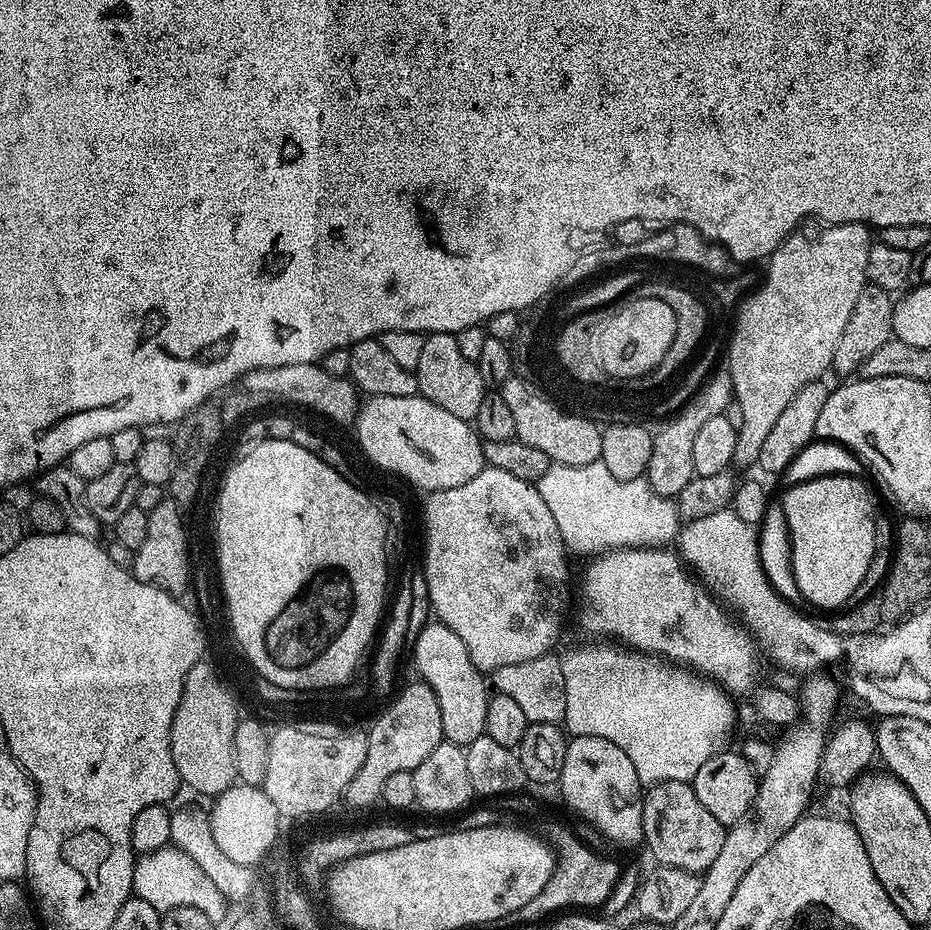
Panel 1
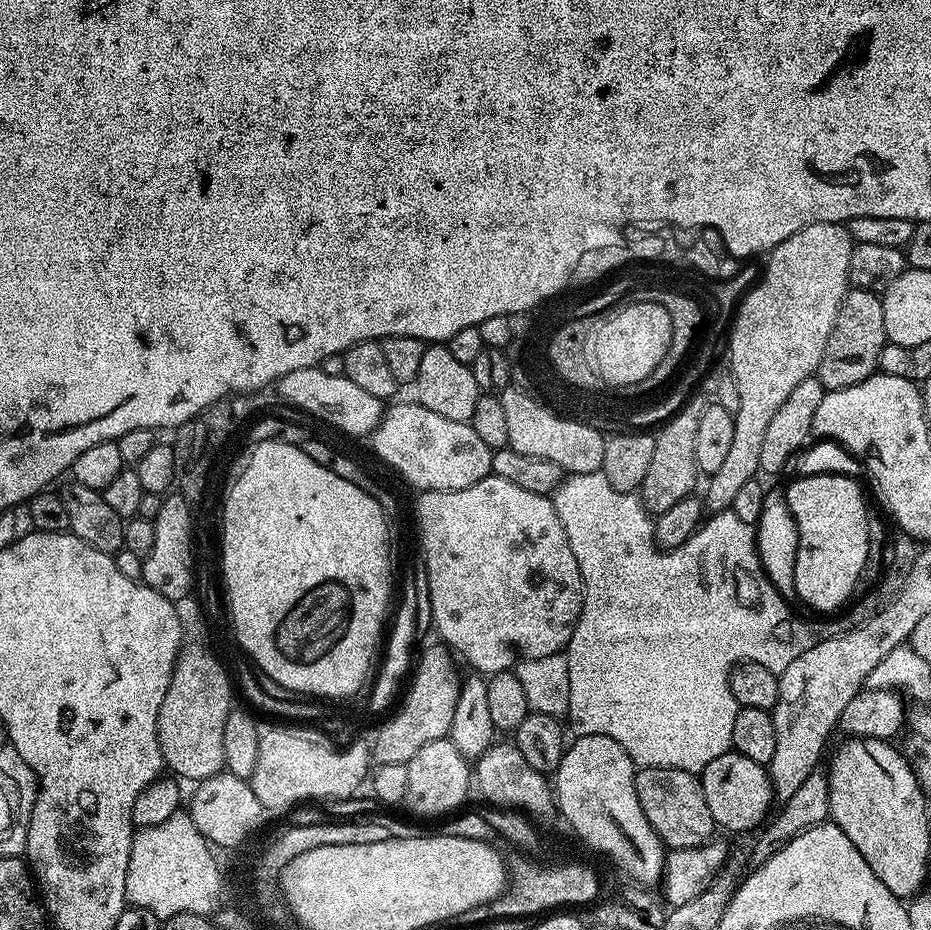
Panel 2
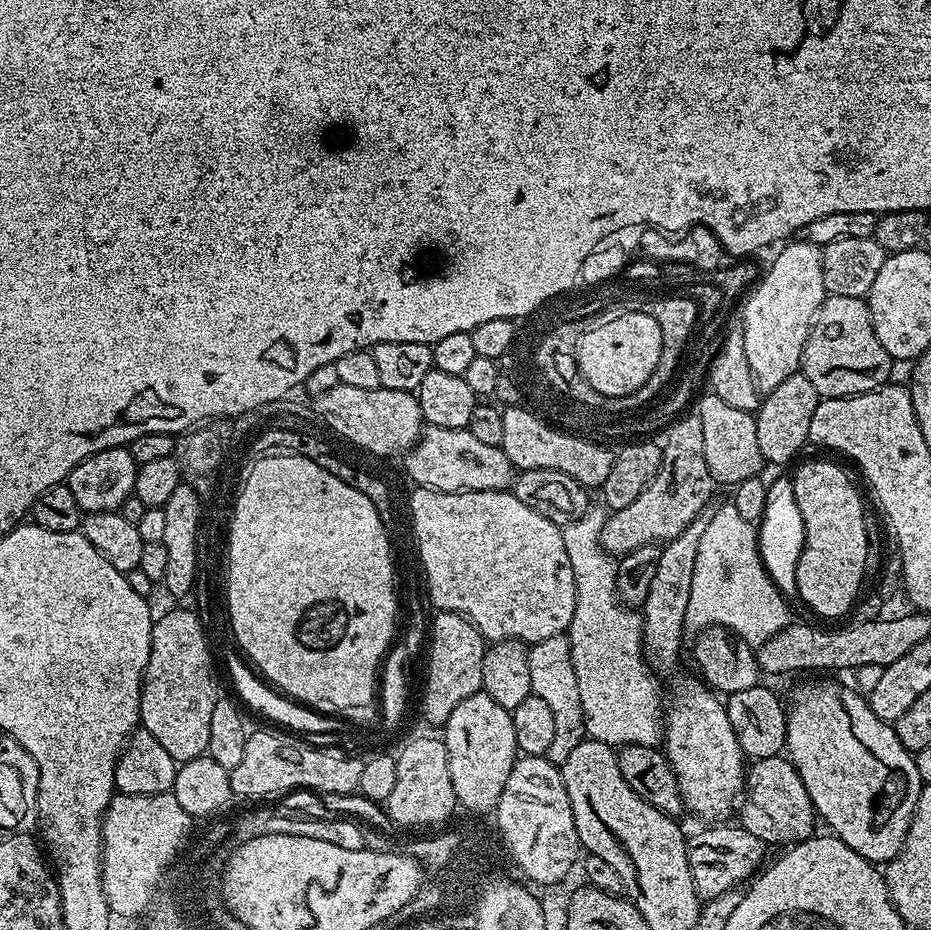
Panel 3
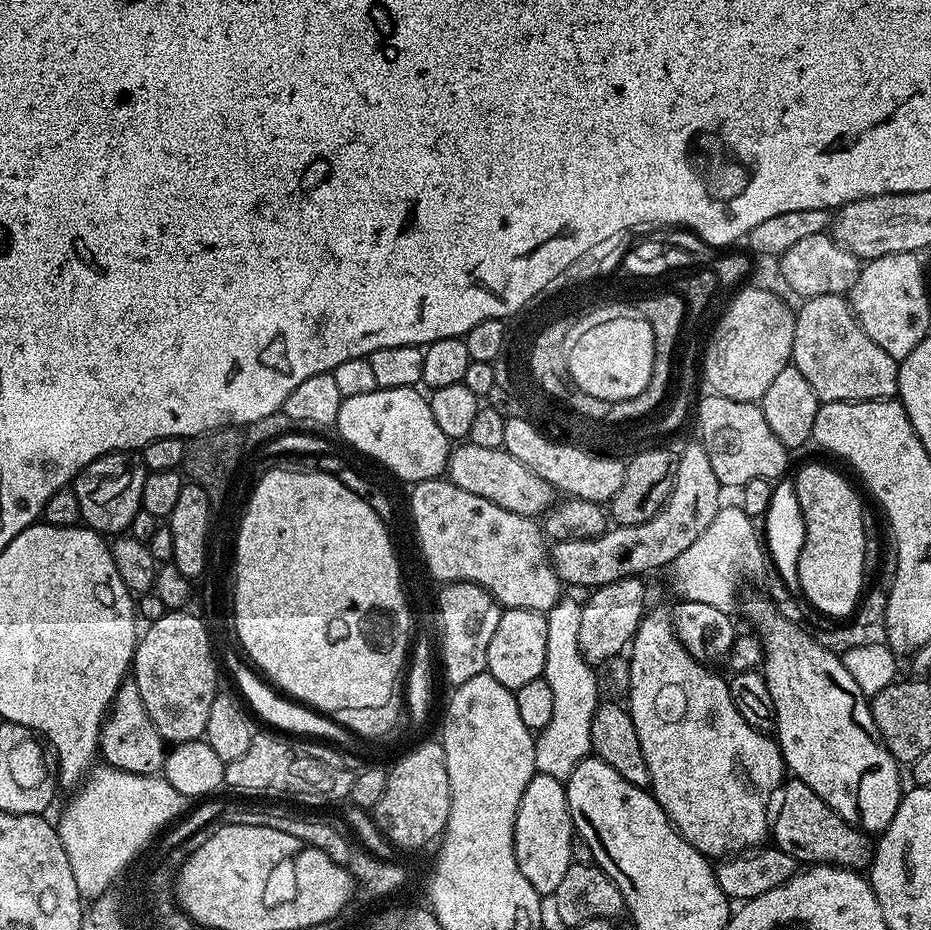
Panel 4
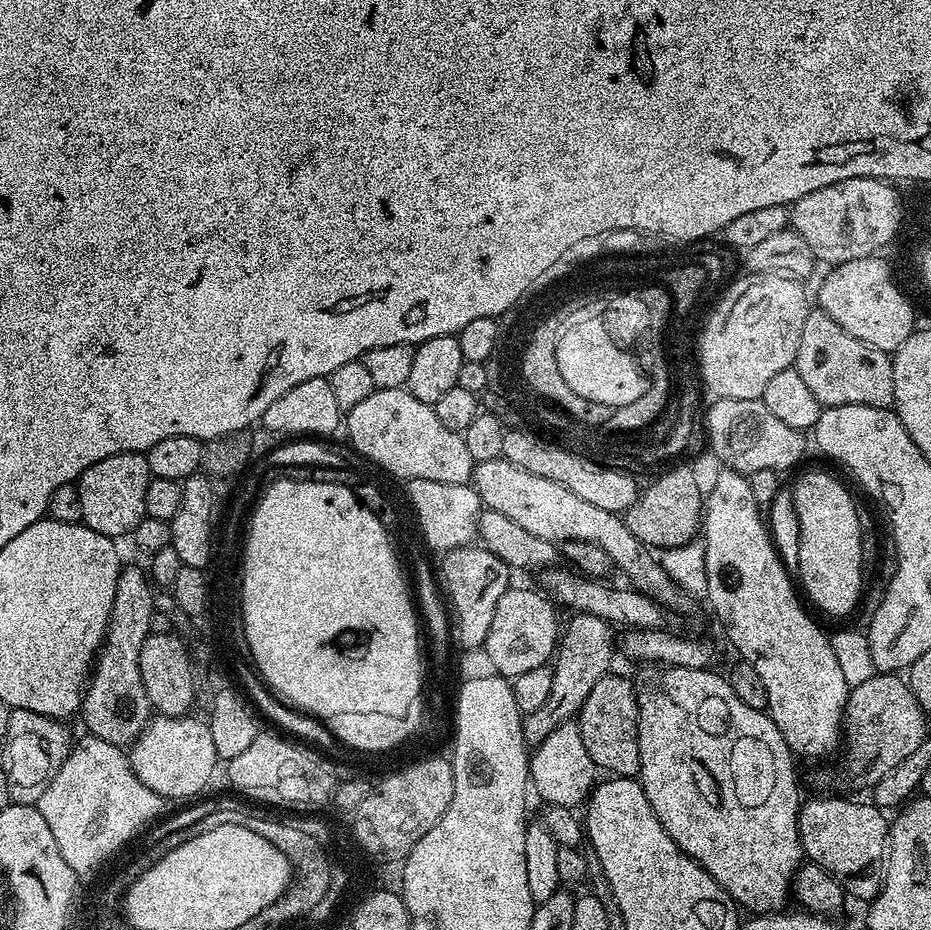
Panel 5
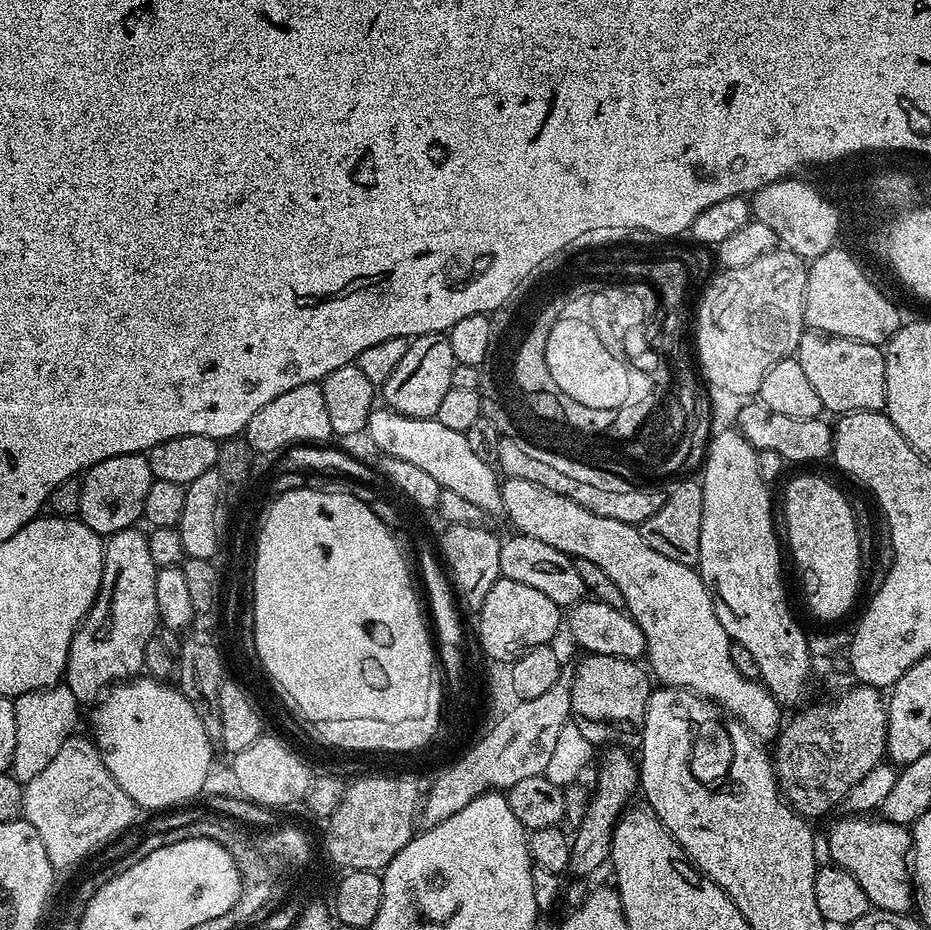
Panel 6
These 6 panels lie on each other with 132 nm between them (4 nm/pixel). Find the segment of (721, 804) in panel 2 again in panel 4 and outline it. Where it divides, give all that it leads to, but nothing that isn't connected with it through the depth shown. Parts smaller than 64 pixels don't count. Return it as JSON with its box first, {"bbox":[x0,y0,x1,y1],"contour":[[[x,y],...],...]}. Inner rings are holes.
{"bbox":[770,779,873,870],"contour":[[[789,779],[779,789],[779,796],[780,805],[777,808],[775,805],[774,815],[770,820],[770,836],[775,847],[790,854],[790,858],[804,866],[815,863],[834,864],[838,868],[864,870],[871,865],[873,841],[860,829],[850,826],[841,816],[834,814],[830,806],[821,804],[818,794],[814,794],[814,790],[806,786],[806,782]]]}

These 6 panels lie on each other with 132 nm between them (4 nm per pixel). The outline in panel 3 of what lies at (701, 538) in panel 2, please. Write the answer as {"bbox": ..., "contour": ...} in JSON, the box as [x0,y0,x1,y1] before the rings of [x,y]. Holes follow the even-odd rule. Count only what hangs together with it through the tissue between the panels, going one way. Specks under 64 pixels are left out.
{"bbox":[563,502,790,746],"contour":[[[724,502],[720,509],[717,507],[713,511],[710,526],[706,526],[706,534],[702,534],[702,542],[698,545],[698,558],[694,562],[694,583],[690,585],[690,602],[686,606],[685,625],[689,629],[696,628],[695,630],[720,625],[751,646],[759,646],[790,623],[788,604],[789,601],[776,588],[764,568],[760,557],[757,525],[746,522],[746,518],[742,518],[742,514],[734,510],[731,502]],[[592,506],[576,520],[563,525],[566,554],[574,569],[574,618],[566,633],[570,654],[574,658],[574,675],[578,678],[578,694],[582,698],[584,731],[589,737],[603,744],[623,746],[647,744],[656,746],[662,740],[662,696],[656,693],[656,680],[642,651],[642,616],[639,611],[625,606],[616,598],[617,561],[600,547],[600,531],[606,519],[603,507]]]}

